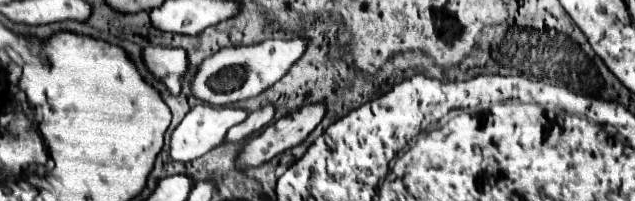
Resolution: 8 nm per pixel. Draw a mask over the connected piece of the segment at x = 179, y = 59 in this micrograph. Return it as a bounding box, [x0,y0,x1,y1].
[143,46,189,96]

